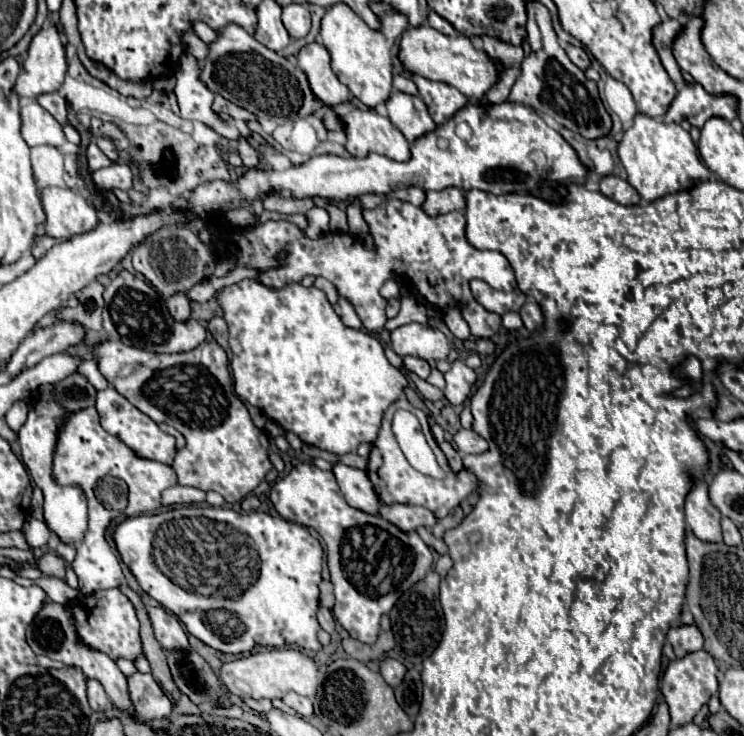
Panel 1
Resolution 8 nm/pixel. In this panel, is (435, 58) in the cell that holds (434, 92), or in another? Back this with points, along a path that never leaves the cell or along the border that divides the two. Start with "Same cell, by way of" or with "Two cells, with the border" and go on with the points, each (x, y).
Two cells, with the border (410, 75), (418, 74), (426, 77), (426, 79), (430, 79), (430, 81), (447, 83), (469, 98)

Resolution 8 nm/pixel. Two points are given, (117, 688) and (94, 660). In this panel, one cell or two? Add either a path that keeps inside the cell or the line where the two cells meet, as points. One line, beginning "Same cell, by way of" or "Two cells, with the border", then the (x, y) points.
Same cell, by way of (105, 677)

